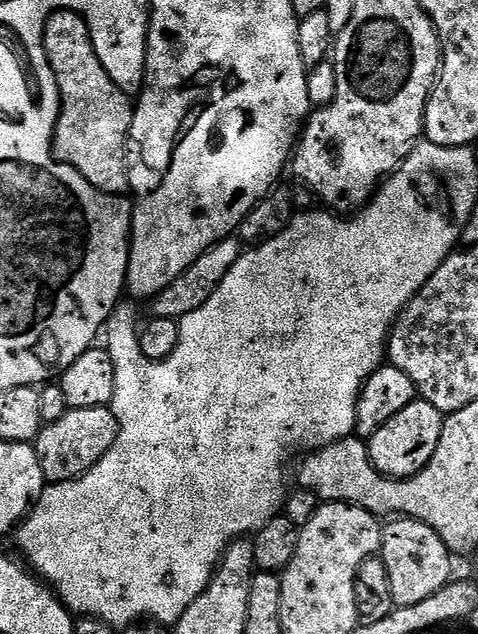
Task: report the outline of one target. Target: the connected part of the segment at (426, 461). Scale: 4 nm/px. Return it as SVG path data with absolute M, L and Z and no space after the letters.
M419 399L402 407L402 411L398 411L398 415L394 415L394 419L386 419L386 423L382 423L382 427L378 427L378 431L374 431L374 435L367 438L368 458L372 460L373 467L389 479L403 479L420 473L431 463L438 451L438 443L442 439L444 419L445 414L440 413L438 407L430 407L430 403Z

